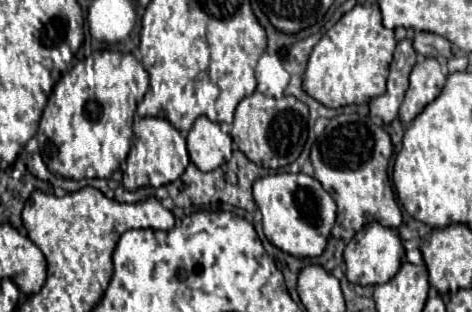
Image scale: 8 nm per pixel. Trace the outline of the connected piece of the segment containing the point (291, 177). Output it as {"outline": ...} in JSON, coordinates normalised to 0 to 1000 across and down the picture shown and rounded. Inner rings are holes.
{"outline":[[[600,551],[549,571],[536,590],[536,635],[557,686],[557,744],[578,788],[625,827],[667,827],[684,814],[710,718],[710,641],[663,564]]]}

